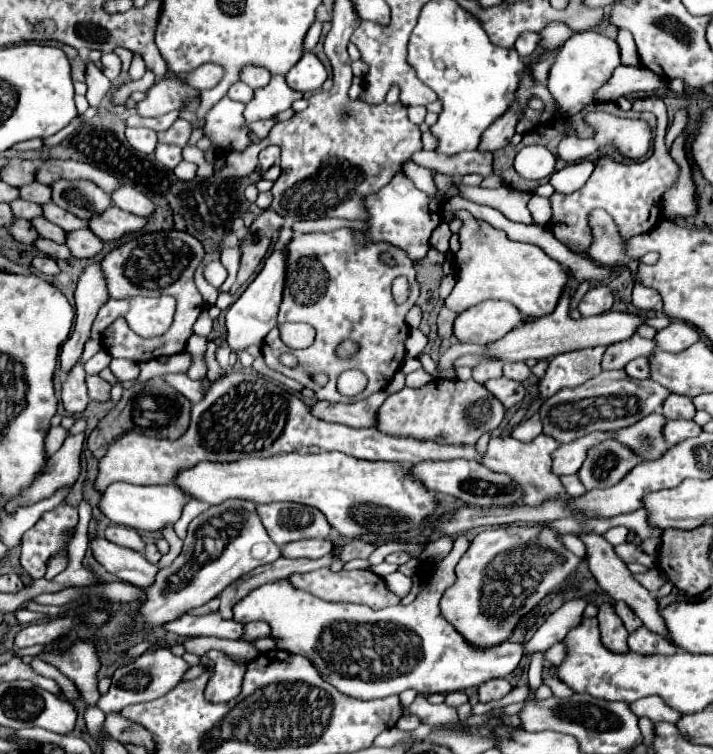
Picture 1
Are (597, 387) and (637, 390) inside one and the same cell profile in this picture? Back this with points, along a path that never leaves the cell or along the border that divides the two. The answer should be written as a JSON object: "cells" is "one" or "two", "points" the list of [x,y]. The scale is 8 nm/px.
{"cells":"one","points":[[617,384]]}

